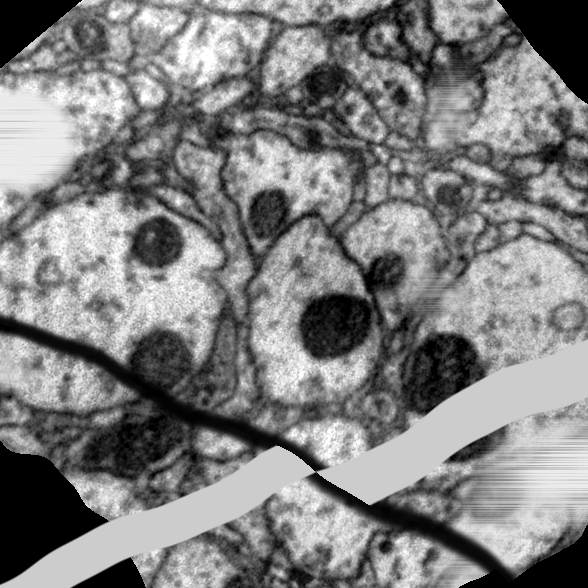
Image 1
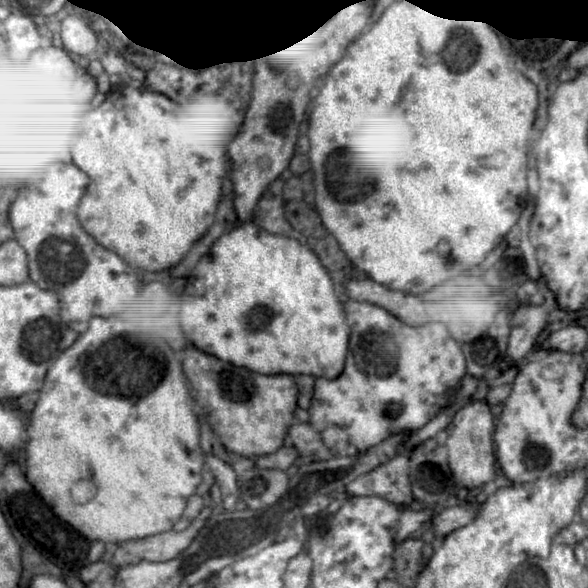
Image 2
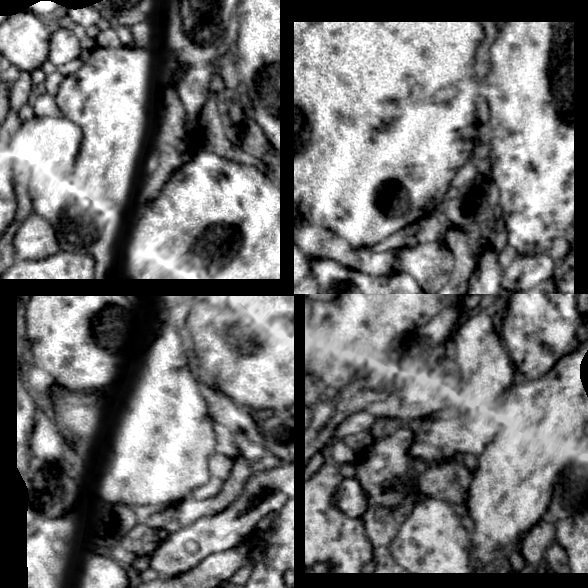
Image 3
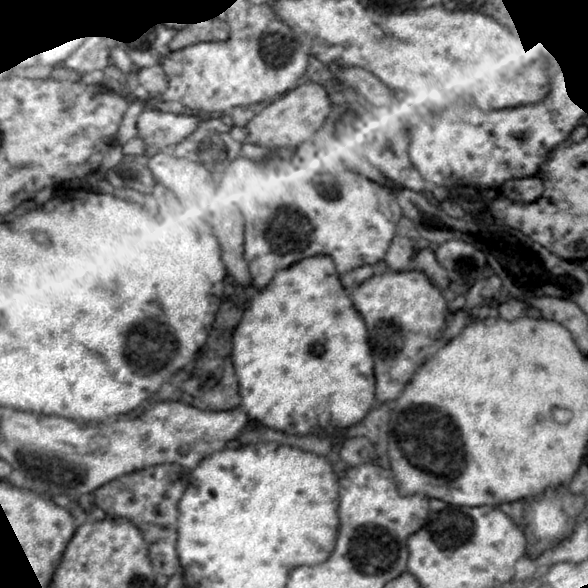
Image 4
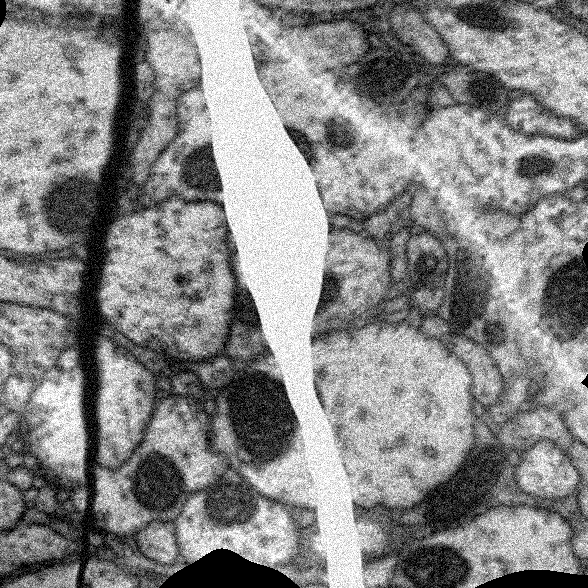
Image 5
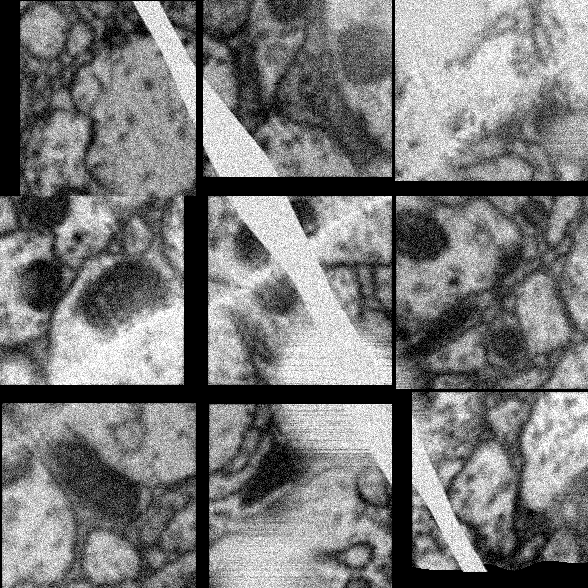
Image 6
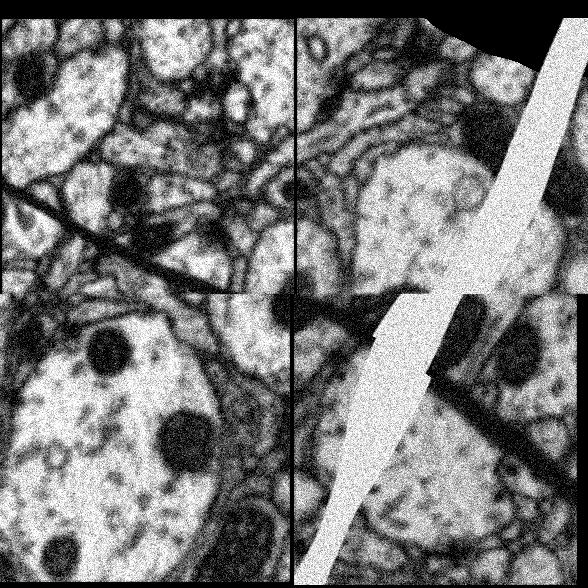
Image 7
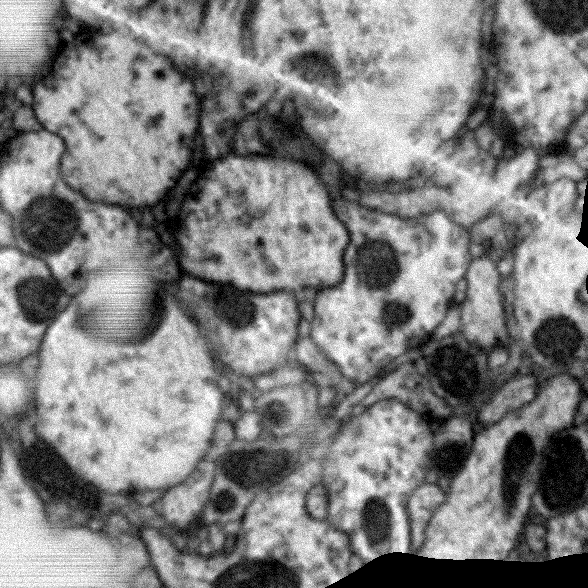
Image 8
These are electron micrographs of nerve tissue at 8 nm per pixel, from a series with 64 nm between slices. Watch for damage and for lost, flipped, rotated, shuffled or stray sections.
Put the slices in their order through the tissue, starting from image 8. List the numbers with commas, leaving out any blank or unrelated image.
8, 5, 4, 2, 6, 3, 7, 1

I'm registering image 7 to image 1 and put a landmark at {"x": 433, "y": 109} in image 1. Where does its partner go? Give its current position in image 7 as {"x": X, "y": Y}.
{"x": 222, "y": 134}

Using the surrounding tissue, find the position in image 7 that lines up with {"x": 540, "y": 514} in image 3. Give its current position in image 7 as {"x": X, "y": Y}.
{"x": 70, "y": 57}

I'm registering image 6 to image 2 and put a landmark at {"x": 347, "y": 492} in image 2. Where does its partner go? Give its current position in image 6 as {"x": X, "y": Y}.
{"x": 423, "y": 369}

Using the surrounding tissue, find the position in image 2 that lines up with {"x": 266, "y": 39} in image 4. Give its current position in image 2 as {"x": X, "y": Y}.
{"x": 552, "y": 454}

